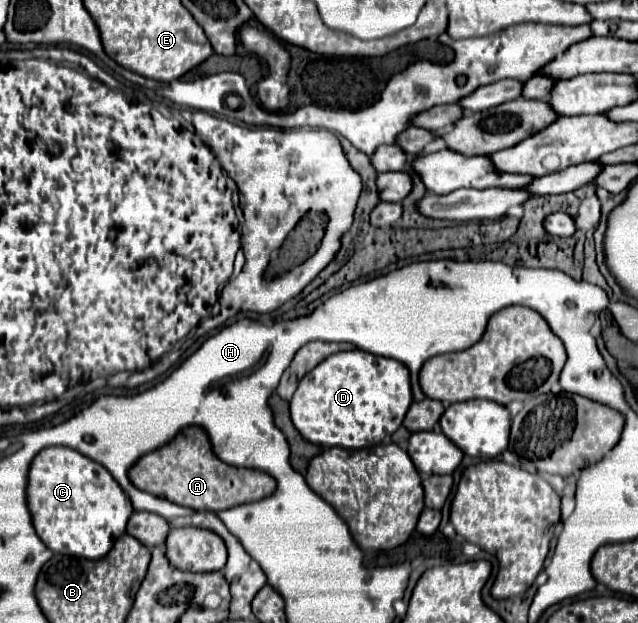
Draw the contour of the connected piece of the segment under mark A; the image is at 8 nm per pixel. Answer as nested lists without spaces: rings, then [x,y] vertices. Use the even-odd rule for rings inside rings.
[[[198,425],[182,429],[168,445],[138,459],[128,477],[138,489],[146,493],[164,497],[182,507],[214,513],[236,505],[260,501],[272,495],[276,489],[276,479],[270,477],[268,473],[258,469],[234,467],[220,461],[212,451],[208,433]]]

